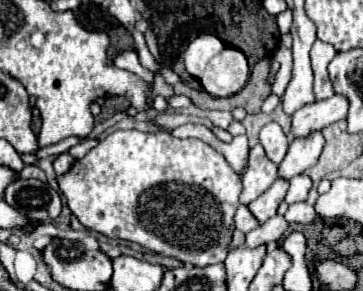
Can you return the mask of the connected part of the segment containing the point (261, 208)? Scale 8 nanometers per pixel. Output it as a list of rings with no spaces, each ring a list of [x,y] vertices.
[[[276,179],[274,185],[272,185],[266,193],[262,193],[254,203],[248,205],[248,209],[250,209],[252,215],[258,219],[260,225],[264,225],[270,217],[276,215],[276,209],[278,209],[278,205],[284,201],[286,191],[288,191],[288,181]]]

